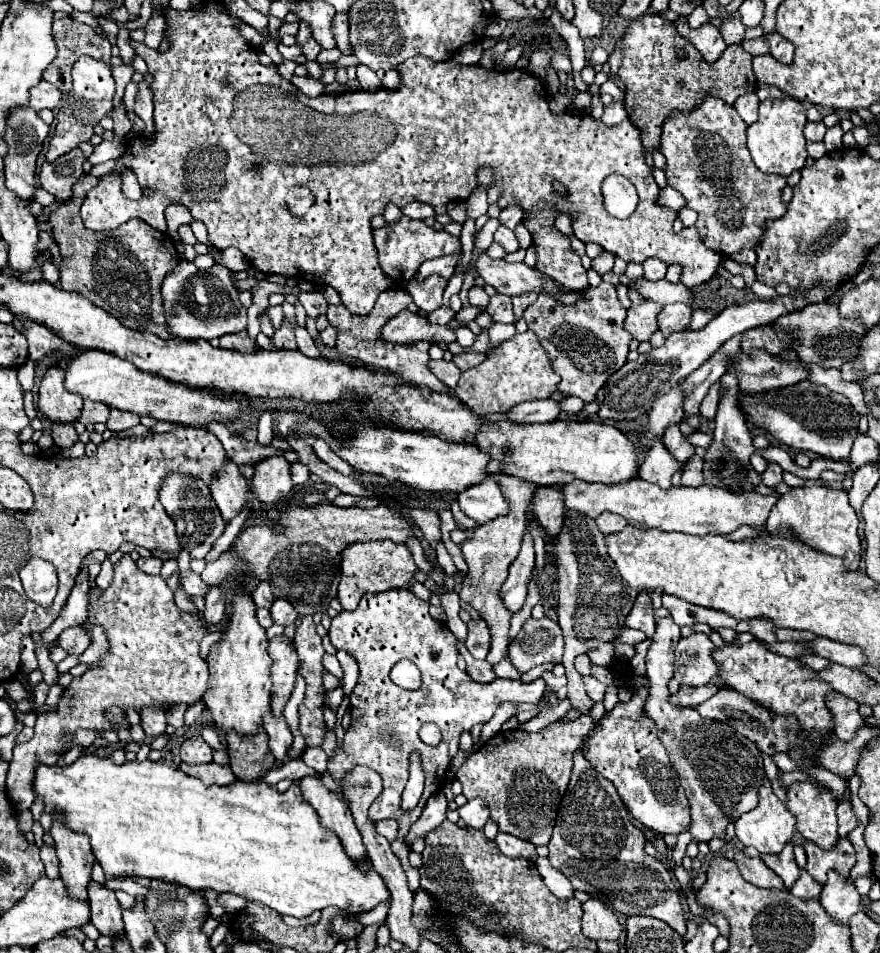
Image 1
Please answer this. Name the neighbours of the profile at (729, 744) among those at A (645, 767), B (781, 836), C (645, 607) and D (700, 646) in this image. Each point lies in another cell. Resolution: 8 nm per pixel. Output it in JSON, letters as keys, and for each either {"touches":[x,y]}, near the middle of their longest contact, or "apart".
{"A":{"touches":[668,757]},"B":{"touches":[757,802]},"C":{"touches":[654,629]},"D":{"touches":[674,656]}}

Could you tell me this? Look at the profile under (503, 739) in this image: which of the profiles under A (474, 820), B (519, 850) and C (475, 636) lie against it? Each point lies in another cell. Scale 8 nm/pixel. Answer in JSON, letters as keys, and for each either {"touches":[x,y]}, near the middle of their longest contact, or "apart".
{"A":{"touches":[484,802]},"B":{"touches":[518,837]},"C":"apart"}

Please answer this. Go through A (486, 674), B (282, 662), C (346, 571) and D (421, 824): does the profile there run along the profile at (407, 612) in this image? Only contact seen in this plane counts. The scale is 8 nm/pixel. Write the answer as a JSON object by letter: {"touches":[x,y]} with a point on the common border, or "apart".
{"A":{"touches":[478,681]},"B":"apart","C":{"touches":[373,594]},"D":{"touches":[421,812]}}

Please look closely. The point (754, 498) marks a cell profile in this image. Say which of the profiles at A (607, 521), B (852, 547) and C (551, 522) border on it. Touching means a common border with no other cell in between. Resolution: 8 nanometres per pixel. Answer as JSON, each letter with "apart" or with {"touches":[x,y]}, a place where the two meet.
{"A":{"touches":[613,513]},"B":{"touches":[768,517]},"C":{"touches":[564,498]}}

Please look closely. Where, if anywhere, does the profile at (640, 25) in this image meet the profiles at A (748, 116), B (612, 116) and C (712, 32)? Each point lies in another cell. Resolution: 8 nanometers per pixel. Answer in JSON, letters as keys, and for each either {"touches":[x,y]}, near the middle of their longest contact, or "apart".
{"A":{"touches":[742,95]},"B":{"touches":[625,108]},"C":{"touches":[696,47]}}

